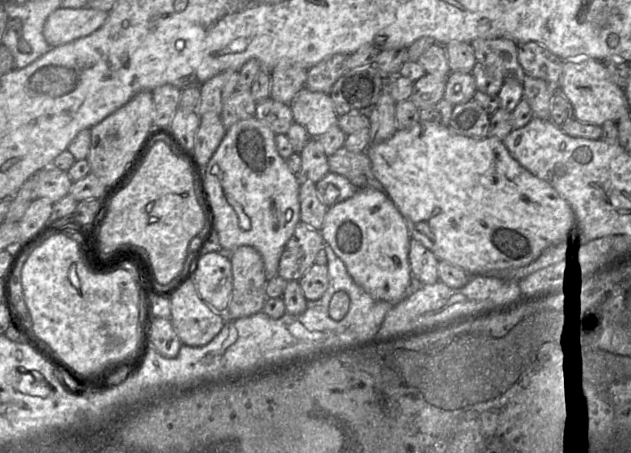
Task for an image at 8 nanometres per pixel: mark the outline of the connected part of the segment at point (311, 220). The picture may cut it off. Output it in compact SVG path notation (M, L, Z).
M300 179L300 221L320 231L328 207L321 201L315 184L310 180Z

